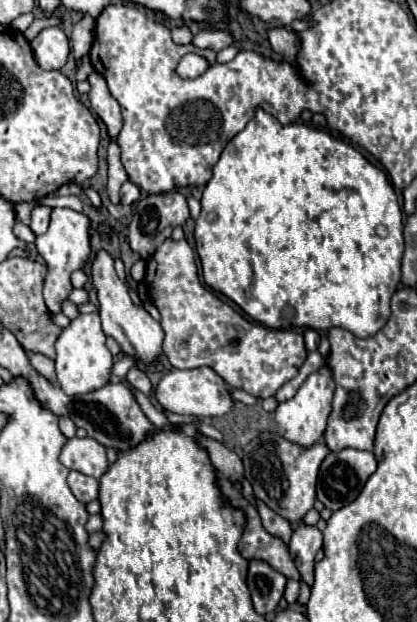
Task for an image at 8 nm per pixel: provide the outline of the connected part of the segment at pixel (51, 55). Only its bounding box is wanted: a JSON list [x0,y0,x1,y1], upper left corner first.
[30,27,70,71]

